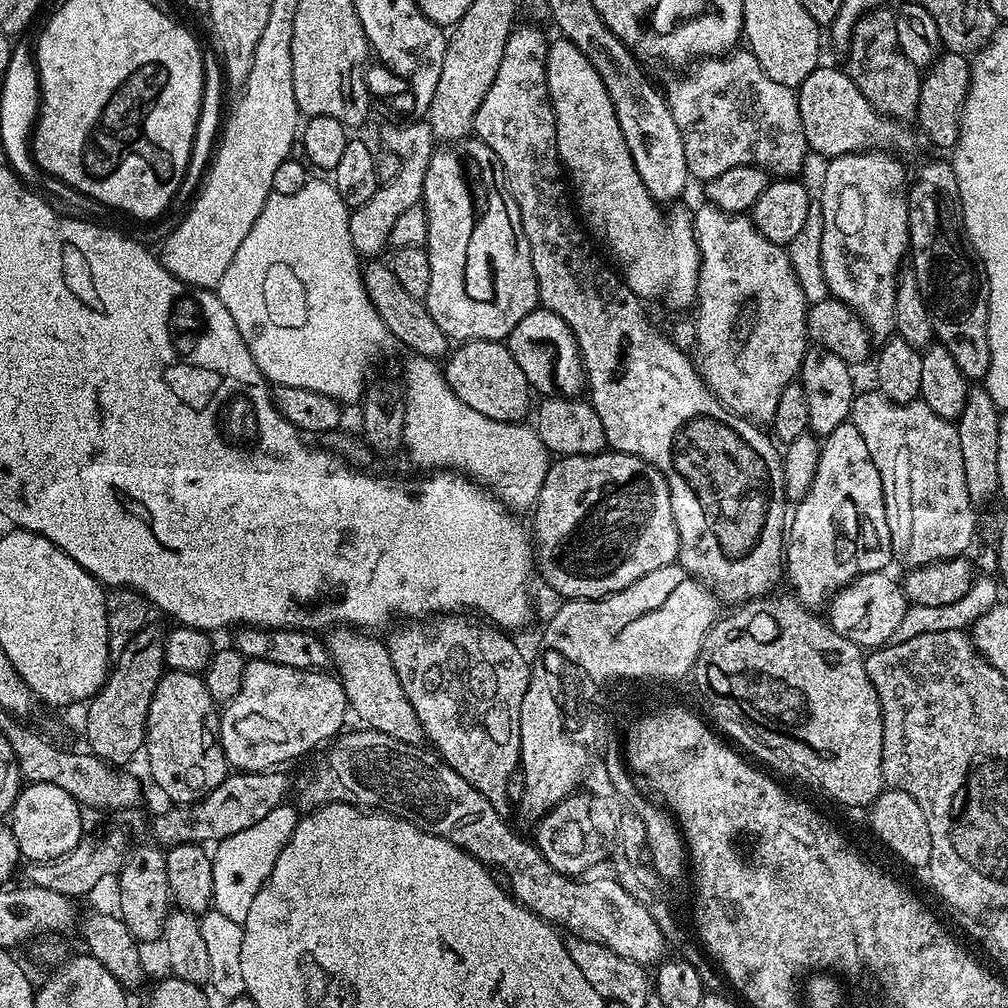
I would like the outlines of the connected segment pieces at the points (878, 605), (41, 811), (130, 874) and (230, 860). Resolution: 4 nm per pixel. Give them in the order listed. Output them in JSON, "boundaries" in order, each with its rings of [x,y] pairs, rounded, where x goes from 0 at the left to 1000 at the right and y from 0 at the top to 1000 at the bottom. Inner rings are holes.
{"boundaries":[[[[876,566],[853,571],[834,583],[820,600],[820,618],[825,620],[828,627],[835,629],[835,633],[843,633],[843,637],[855,645],[868,645],[881,639],[903,601],[894,576],[881,570],[880,566]]],[[[29,777],[21,781],[10,807],[10,820],[21,850],[25,854],[35,855],[57,853],[62,851],[62,847],[69,847],[69,843],[73,843],[84,828],[79,806],[81,799],[59,780]]],[[[154,836],[139,837],[130,842],[123,850],[123,858],[119,860],[119,902],[117,908],[125,915],[129,927],[136,935],[143,933],[158,934],[163,927],[163,916],[169,904],[169,879],[165,871],[165,855],[163,845]]],[[[281,797],[264,812],[252,815],[245,823],[236,823],[236,827],[228,827],[228,831],[217,834],[209,846],[210,866],[212,867],[212,883],[210,884],[210,901],[218,904],[229,914],[242,918],[244,907],[248,907],[248,898],[252,896],[252,890],[256,883],[268,871],[272,863],[272,855],[276,855],[276,847],[284,839],[284,835],[290,829],[294,821],[296,806],[287,801],[287,797]]]]}

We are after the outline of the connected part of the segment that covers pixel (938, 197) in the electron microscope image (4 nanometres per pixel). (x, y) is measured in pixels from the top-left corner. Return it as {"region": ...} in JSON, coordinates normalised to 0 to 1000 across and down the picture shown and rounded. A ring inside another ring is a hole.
{"region":[[[937,158],[915,164],[904,176],[899,193],[903,266],[909,271],[921,305],[928,336],[942,347],[942,355],[950,359],[957,377],[975,378],[982,363],[980,275],[956,228],[954,200],[943,162]]]}

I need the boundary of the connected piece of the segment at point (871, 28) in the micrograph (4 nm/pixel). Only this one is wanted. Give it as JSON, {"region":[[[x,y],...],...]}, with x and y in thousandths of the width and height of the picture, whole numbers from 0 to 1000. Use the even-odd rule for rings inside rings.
{"region":[[[884,7],[869,8],[849,23],[839,55],[841,55],[841,63],[839,63],[841,76],[876,115],[881,115],[890,121],[905,121],[910,118],[915,71],[902,62],[899,54],[893,52],[889,13]]]}

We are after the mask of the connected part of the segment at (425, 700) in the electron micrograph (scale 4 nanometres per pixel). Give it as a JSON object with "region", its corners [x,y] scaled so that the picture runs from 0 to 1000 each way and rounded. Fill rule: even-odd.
{"region":[[[437,609],[401,619],[383,633],[399,685],[419,718],[421,729],[440,757],[470,780],[490,804],[499,807],[505,797],[504,770],[515,763],[517,700],[524,683],[527,658],[501,626],[470,611]]]}

